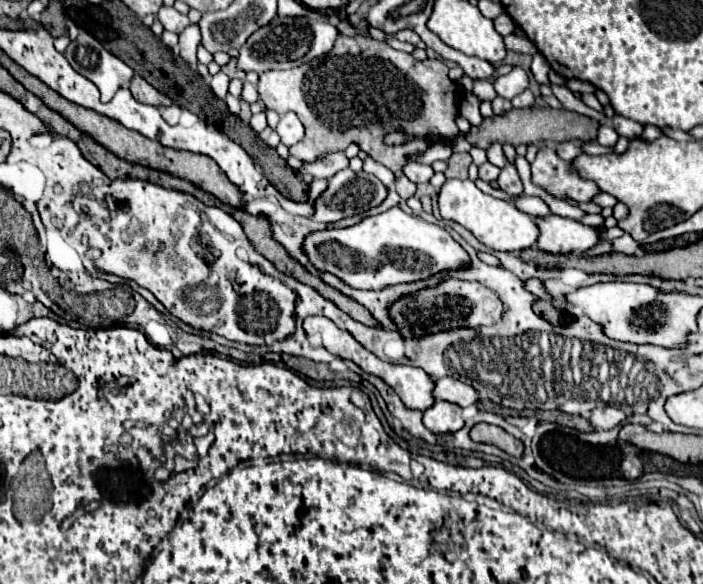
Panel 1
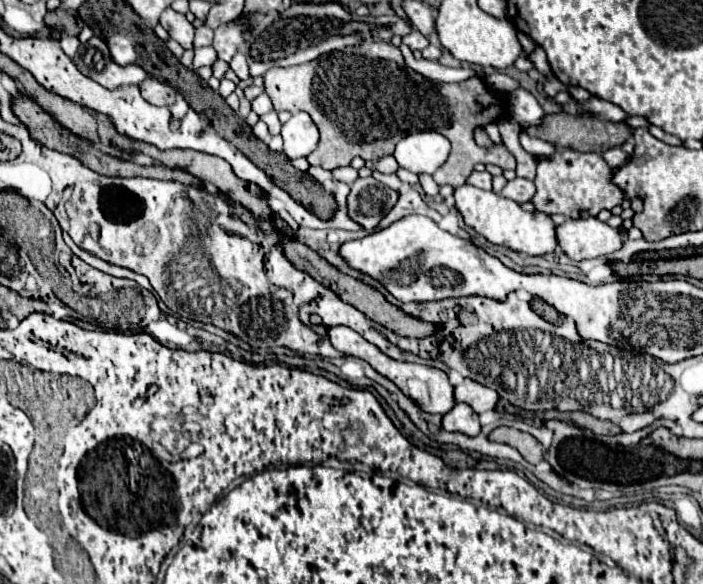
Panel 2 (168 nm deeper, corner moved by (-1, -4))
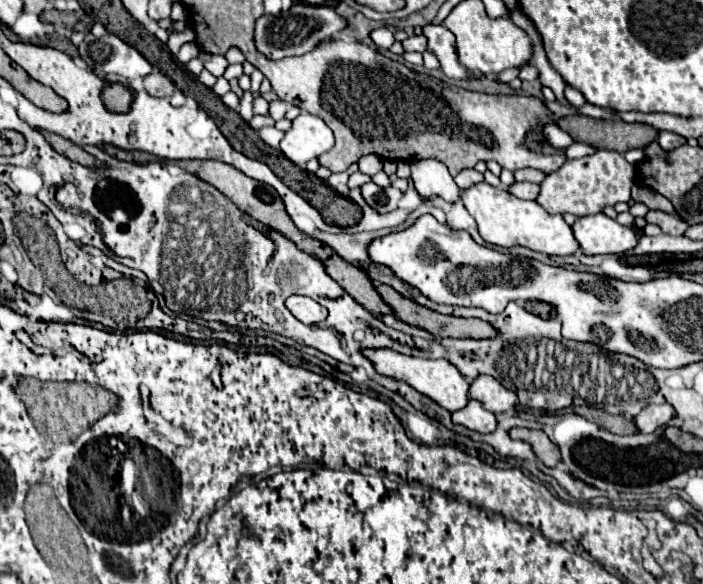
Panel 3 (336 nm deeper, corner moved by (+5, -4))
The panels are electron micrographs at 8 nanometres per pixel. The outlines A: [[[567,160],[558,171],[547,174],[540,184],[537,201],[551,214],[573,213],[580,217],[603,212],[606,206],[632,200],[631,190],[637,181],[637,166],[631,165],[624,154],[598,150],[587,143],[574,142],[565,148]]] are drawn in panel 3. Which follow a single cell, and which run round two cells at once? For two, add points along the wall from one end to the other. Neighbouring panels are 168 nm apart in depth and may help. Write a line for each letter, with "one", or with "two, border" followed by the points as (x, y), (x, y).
A: two, border (598, 151), (577, 158), (567, 158)

